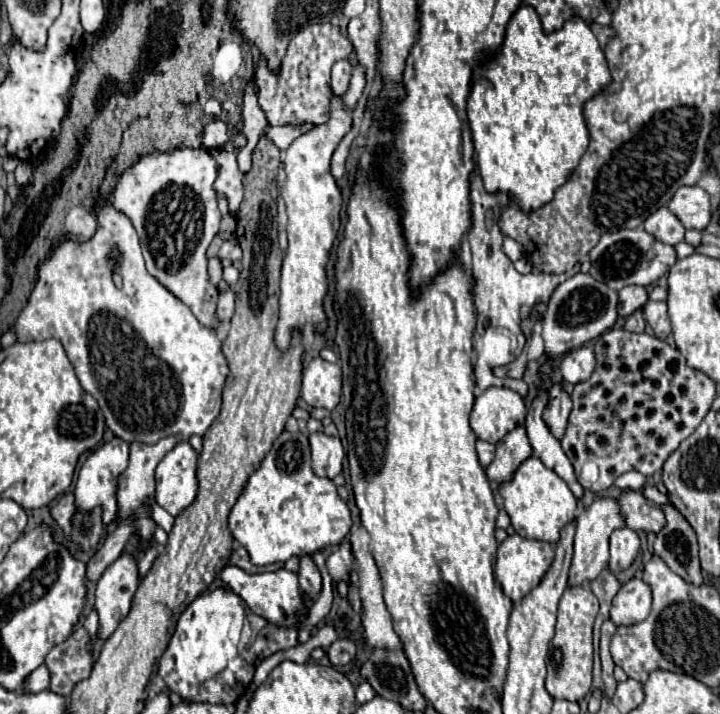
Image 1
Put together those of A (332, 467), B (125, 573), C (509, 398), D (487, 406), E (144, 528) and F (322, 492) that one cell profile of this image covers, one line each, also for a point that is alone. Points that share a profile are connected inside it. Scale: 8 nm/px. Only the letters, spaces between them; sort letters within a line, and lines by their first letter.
A
B
C D
E
F

